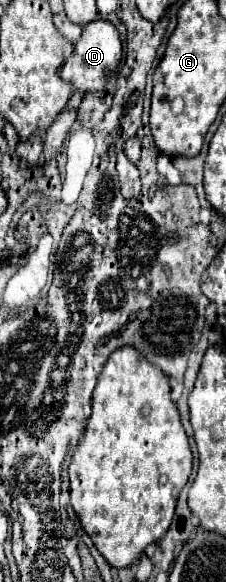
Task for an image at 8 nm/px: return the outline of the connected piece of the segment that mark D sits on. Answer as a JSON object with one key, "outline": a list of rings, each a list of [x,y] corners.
{"outline":[[[98,17],[94,23],[90,23],[90,27],[82,29],[82,37],[74,45],[72,57],[62,67],[62,79],[68,81],[72,85],[72,89],[80,91],[82,95],[102,91],[102,89],[106,89],[110,75],[118,69],[120,57],[122,57],[122,43],[120,43],[120,35],[118,35],[116,27],[110,25],[106,19]]]}

